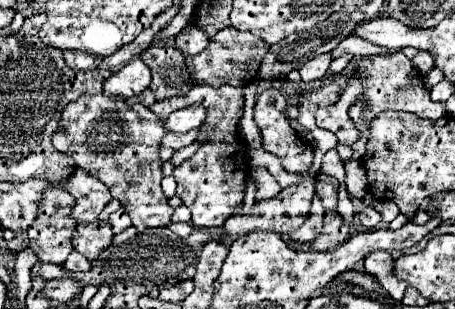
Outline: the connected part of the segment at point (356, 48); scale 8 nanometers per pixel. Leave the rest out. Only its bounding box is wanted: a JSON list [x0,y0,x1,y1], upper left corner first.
[332,36,398,58]

